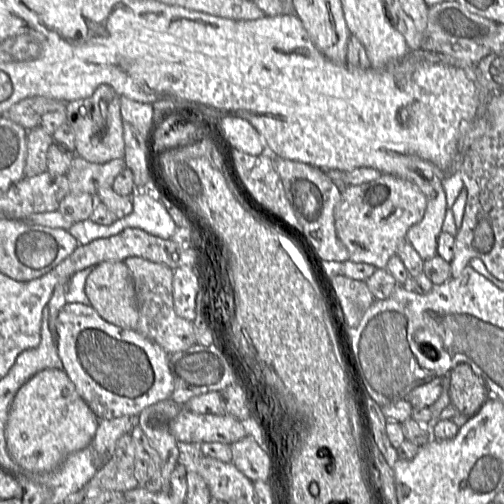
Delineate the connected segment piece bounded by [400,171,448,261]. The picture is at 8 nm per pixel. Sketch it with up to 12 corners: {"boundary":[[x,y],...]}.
{"boundary":[[422,173],[400,177],[414,183],[427,206],[406,240],[423,261],[437,255],[447,211],[442,180]]}

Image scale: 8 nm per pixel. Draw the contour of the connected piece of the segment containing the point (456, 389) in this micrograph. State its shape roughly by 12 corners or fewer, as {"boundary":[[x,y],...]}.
{"boundary":[[460,363],[449,373],[450,404],[476,415],[484,399],[481,376]]}

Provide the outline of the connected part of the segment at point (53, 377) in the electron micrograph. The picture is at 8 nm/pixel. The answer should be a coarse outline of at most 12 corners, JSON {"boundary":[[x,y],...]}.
{"boundary":[[63,369],[17,392],[5,428],[24,475],[56,470],[99,418]]}

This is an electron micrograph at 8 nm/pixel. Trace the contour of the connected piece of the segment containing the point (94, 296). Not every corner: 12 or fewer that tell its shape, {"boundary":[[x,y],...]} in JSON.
{"boundary":[[123,261],[95,265],[85,282],[105,321],[136,330],[132,275]]}

